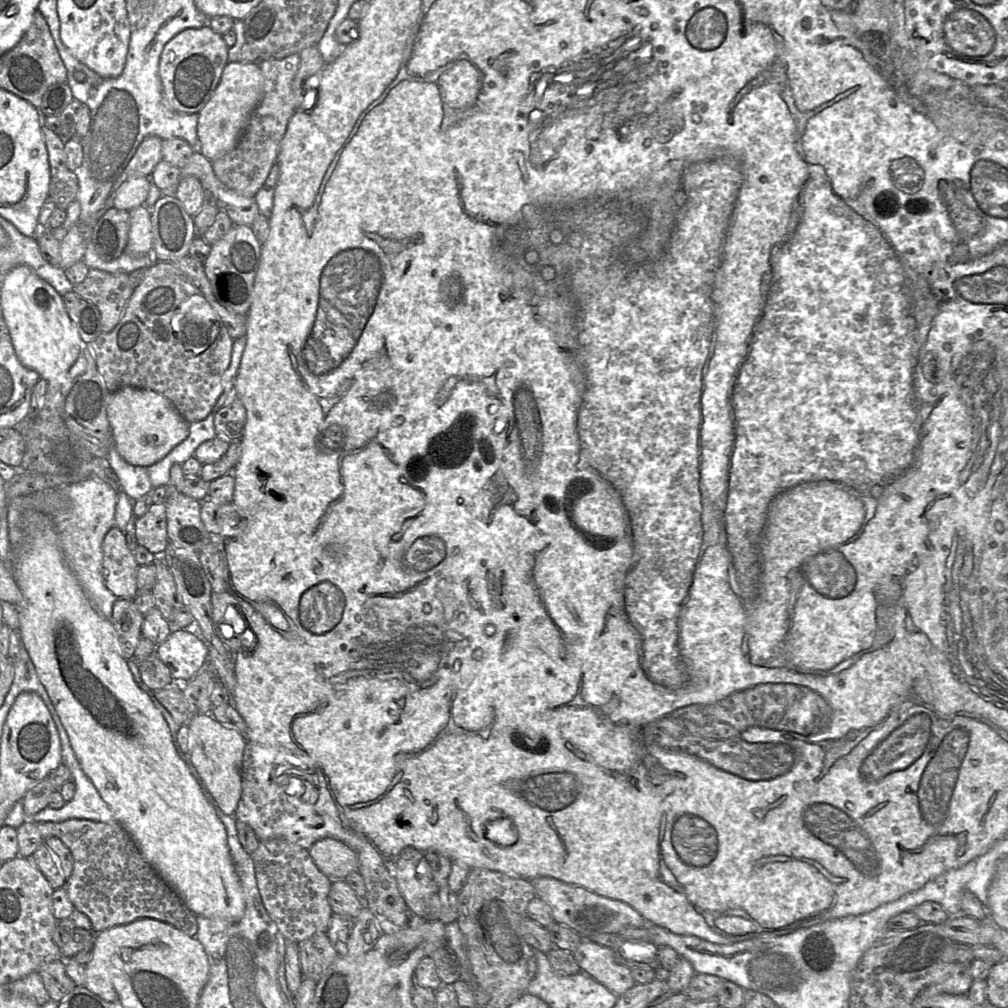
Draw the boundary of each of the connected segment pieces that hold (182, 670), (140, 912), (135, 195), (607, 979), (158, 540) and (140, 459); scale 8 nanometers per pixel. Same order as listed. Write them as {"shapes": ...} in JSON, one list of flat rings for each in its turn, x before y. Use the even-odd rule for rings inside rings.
{"shapes":[[[181,629,157,645,155,654,169,668,174,683,182,684,205,669,208,647,195,629]],[[69,819,35,824,43,839,57,837,71,851,73,872,66,880,65,890,75,910,89,918,94,933,140,918,152,918,168,923,190,937,196,937,196,915,143,858,120,823]],[[136,177,124,182,111,193,107,206,130,211,145,204,152,181,150,177]],[[582,939,578,948,573,952,573,956,581,971,588,973,617,996,623,995,636,984,631,969,618,963,614,951,610,948]],[[164,503,152,504,146,514,136,519,135,536,138,545,154,554,156,560,157,557,161,557,170,543]],[[123,387,109,394,107,417,117,452,134,466,149,467,159,462,189,434,189,423,173,404,150,389]]]}

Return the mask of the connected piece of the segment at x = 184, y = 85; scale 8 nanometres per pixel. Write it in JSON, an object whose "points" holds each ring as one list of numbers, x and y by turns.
{"points":[[209,24,202,28,185,29,172,38,163,48,159,62,159,76,162,84,162,99,165,106,180,114,197,114,212,97,228,64,228,50,222,35,216,33]]}

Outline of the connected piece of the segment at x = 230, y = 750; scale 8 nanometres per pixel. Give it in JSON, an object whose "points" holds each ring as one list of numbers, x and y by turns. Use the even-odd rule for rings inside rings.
{"points":[[211,714,194,715,187,724,189,728,188,757,186,763,201,785,206,796,209,793,217,803,221,811,228,816,233,816,242,791,241,765,244,748,247,740,244,735,234,729,230,729,218,722]]}

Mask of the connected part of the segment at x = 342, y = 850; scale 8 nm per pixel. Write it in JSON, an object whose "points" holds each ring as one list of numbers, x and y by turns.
{"points":[[320,839,310,847,309,853,318,869,331,882,345,880,348,874,358,871,357,854,340,840]]}

